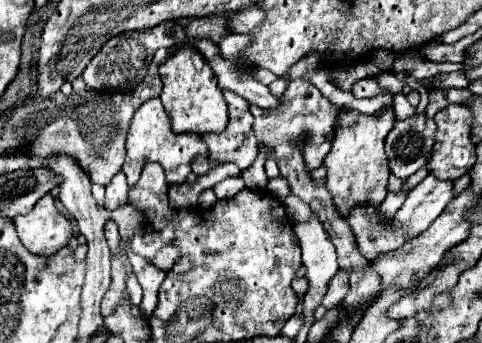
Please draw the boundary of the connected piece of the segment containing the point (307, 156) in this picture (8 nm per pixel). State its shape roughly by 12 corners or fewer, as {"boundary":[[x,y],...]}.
{"boundary":[[330,141],[302,151],[310,171],[320,167],[330,151]]}

